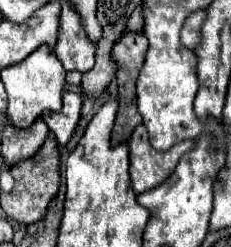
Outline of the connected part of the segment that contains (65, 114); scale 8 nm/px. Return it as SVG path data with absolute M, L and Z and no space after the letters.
M65 93L63 95L63 109L57 113L43 115L43 121L53 131L59 145L65 145L69 141L71 133L75 131L79 117L81 117L81 103L83 103L83 99L79 93Z

